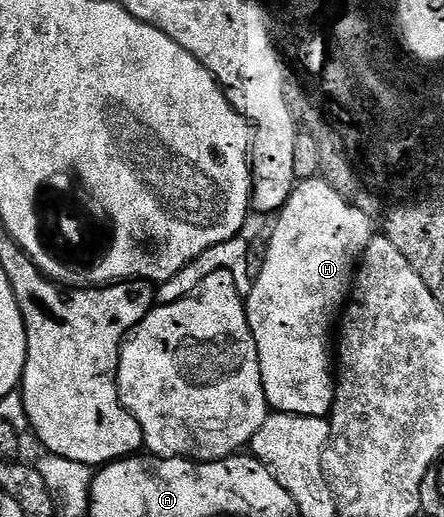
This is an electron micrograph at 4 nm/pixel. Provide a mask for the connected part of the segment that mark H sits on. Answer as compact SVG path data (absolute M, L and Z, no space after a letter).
M323 178L303 179L294 186L291 197L281 208L276 216L277 224L273 227L273 236L269 239L269 248L265 251L265 264L261 271L256 272L253 280L251 293L245 299L245 312L247 321L251 325L251 333L255 337L255 345L259 349L259 365L261 366L261 376L263 377L263 389L269 402L270 408L274 412L282 411L292 415L320 415L328 416L333 410L333 393L335 390L335 371L331 366L331 339L329 343L329 334L334 334L335 324L339 316L344 312L346 302L351 294L351 288L355 278L355 272L361 262L362 255L369 247L369 243L375 238L375 219L360 212L354 204L349 204L332 188L330 184L325 183Z

